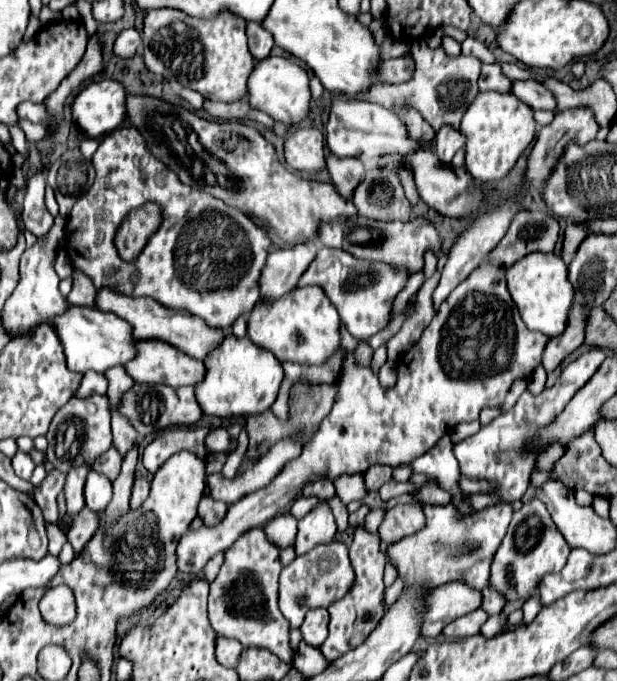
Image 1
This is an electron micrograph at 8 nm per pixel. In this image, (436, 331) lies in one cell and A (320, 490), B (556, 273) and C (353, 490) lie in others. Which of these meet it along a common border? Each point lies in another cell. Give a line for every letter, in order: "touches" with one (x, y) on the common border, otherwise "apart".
A: touches (313, 481)
B: touches (518, 308)
C: touches (347, 474)

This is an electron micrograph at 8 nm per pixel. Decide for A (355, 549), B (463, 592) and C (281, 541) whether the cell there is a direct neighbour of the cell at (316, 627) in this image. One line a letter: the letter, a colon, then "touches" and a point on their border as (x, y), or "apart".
A: touches (327, 628)
B: apart
C: apart

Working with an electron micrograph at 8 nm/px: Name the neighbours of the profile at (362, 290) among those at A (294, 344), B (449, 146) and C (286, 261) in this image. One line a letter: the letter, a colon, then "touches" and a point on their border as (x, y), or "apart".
A: touches (325, 296)
B: apart
C: touches (307, 266)

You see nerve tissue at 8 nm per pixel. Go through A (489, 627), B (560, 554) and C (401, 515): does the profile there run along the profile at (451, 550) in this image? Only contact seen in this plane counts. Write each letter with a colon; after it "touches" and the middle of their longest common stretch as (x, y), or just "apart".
A: apart
B: touches (497, 548)
C: touches (412, 533)

